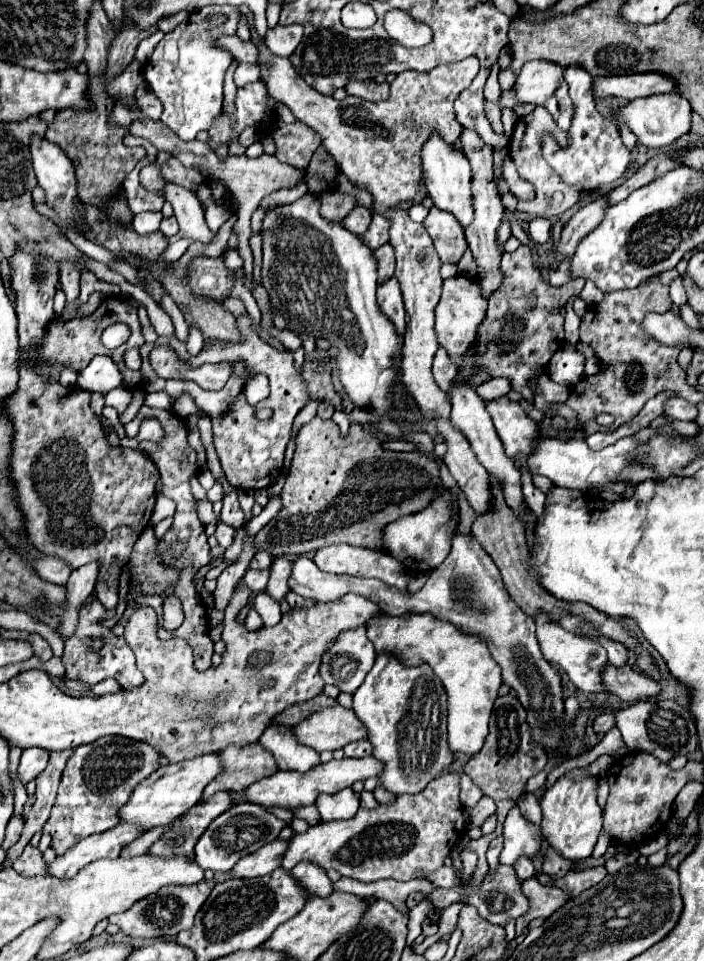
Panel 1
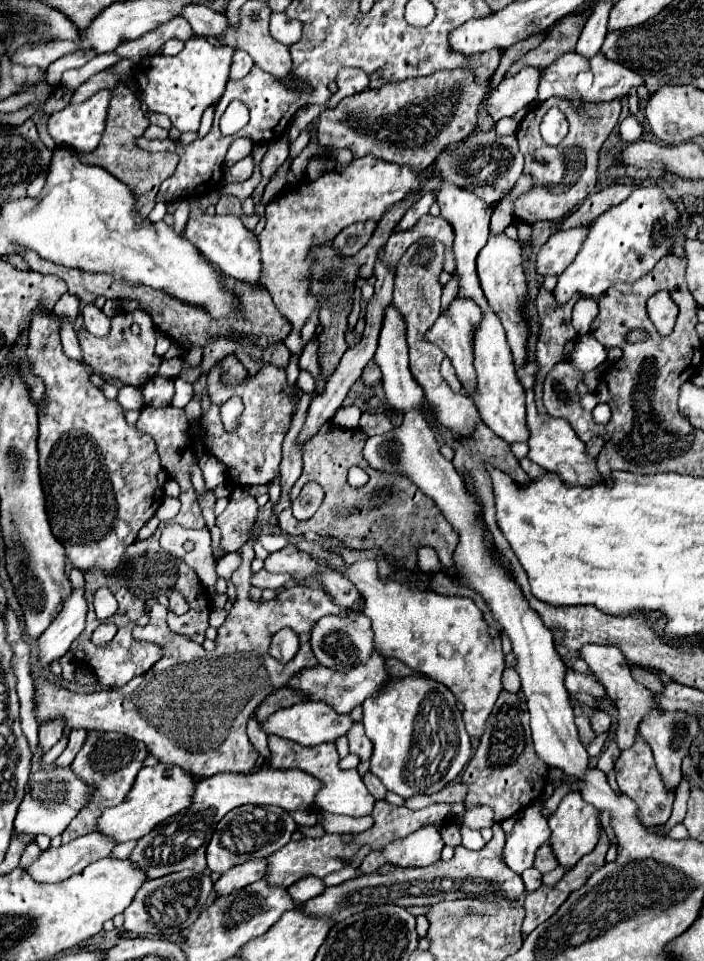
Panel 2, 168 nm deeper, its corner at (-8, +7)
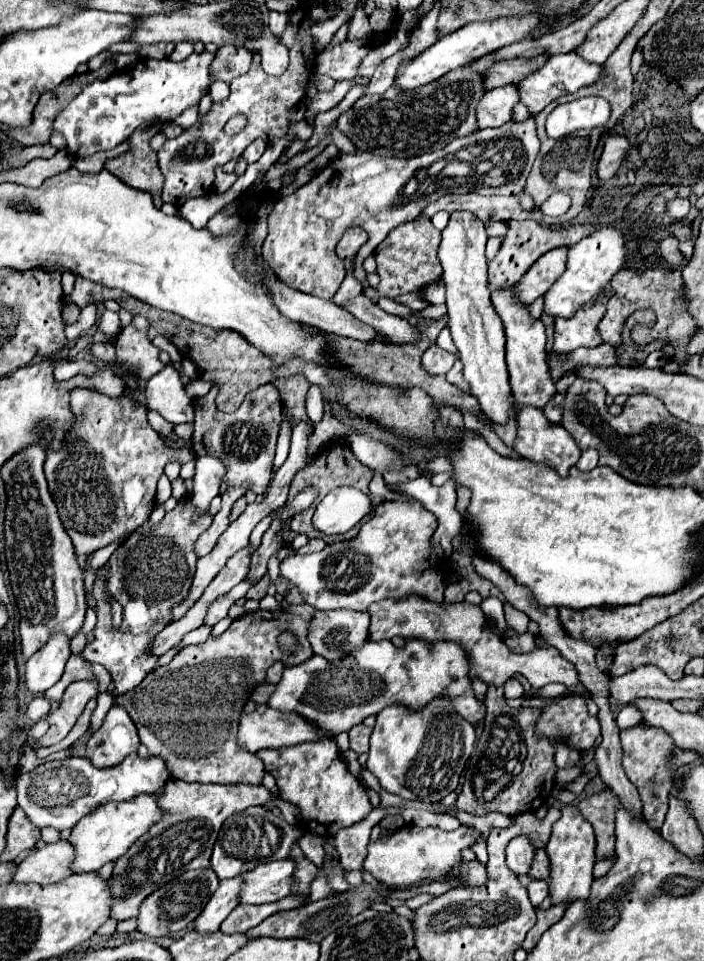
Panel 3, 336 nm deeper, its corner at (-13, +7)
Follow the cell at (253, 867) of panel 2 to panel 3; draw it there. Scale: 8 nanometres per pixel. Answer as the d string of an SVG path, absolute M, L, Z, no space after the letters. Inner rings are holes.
M241 877L221 881L219 889L211 895L209 903L205 905L201 915L195 919L195 923L193 923L195 931L199 931L199 933L219 931L219 925L223 923L223 919L239 903L239 899L237 899L239 897L239 883L241 883Z

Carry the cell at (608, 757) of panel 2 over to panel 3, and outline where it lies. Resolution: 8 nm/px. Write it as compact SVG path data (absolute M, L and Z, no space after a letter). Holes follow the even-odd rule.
M625 705L625 707L621 707L621 711L619 711L619 715L617 715L617 725L621 727L621 729L627 729L627 727L631 727L635 721L643 721L643 715L641 715L641 711L635 707L635 705Z

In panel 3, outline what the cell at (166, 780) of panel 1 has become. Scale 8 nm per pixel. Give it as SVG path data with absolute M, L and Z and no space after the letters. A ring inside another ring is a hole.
M157 791L155 795L139 795L139 799L131 799L127 803L107 803L103 807L97 807L91 815L83 817L67 839L75 849L71 871L93 873L101 869L105 863L119 859L143 833L147 833L151 823L159 821L159 815L163 815L157 807L159 795L161 791Z

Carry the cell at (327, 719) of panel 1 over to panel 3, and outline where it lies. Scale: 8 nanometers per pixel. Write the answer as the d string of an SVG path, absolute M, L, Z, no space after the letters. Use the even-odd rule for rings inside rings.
M267 707L265 711L253 711L247 715L241 715L239 719L239 745L249 751L249 753L257 753L261 749L277 749L277 747L291 747L291 745L299 745L303 741L319 741L323 737L317 735L315 725L309 725L305 719L301 719L299 715L283 715L271 707Z

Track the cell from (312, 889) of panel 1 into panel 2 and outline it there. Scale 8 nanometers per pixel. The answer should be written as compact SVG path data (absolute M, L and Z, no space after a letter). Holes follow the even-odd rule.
M304 877L302 881L290 885L288 893L290 893L290 897L296 903L306 903L306 901L318 897L318 893L322 893L324 889L326 889L326 885L324 885L322 879L318 879L318 877Z

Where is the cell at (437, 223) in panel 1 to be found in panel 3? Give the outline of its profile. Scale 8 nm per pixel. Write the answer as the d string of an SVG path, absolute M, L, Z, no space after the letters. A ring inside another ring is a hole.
M419 215L411 223L405 223L403 227L397 227L391 231L391 235L379 243L377 247L377 275L379 275L379 285L377 289L365 289L363 295L369 297L369 293L375 297L387 297L387 299L397 299L399 295L415 293L429 283L437 281L441 277L441 267L437 261L437 247L441 241L441 231L437 231L431 223L429 217Z

